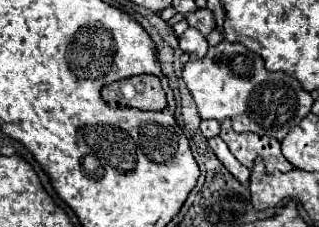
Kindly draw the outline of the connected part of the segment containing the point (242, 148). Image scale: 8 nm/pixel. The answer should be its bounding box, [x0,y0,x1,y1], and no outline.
[219,121,291,173]

